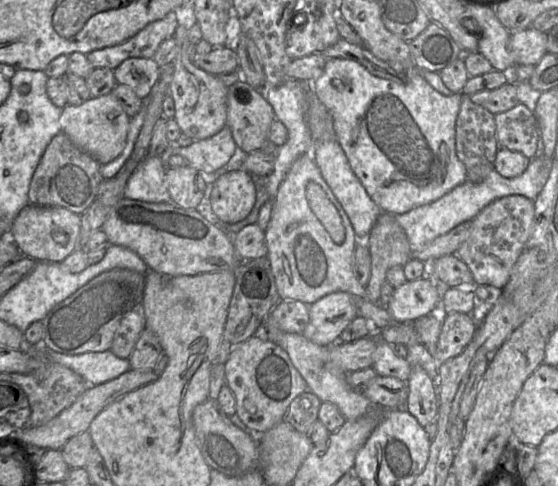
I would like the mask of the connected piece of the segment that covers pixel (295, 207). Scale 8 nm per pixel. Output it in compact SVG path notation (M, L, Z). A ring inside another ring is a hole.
M311 153L300 156L291 166L284 180L280 184L273 199L273 207L269 224L265 230L267 257L275 278L275 284L281 300L298 300L311 305L323 296L333 292L348 292L354 297L366 297L365 287L359 283L354 273L354 253L360 239L355 234L351 221L343 207L324 180L319 167ZM309 183L316 183L326 193L328 199L337 209L345 229L345 240L341 244L335 243L323 224L311 210L306 199L306 187Z

